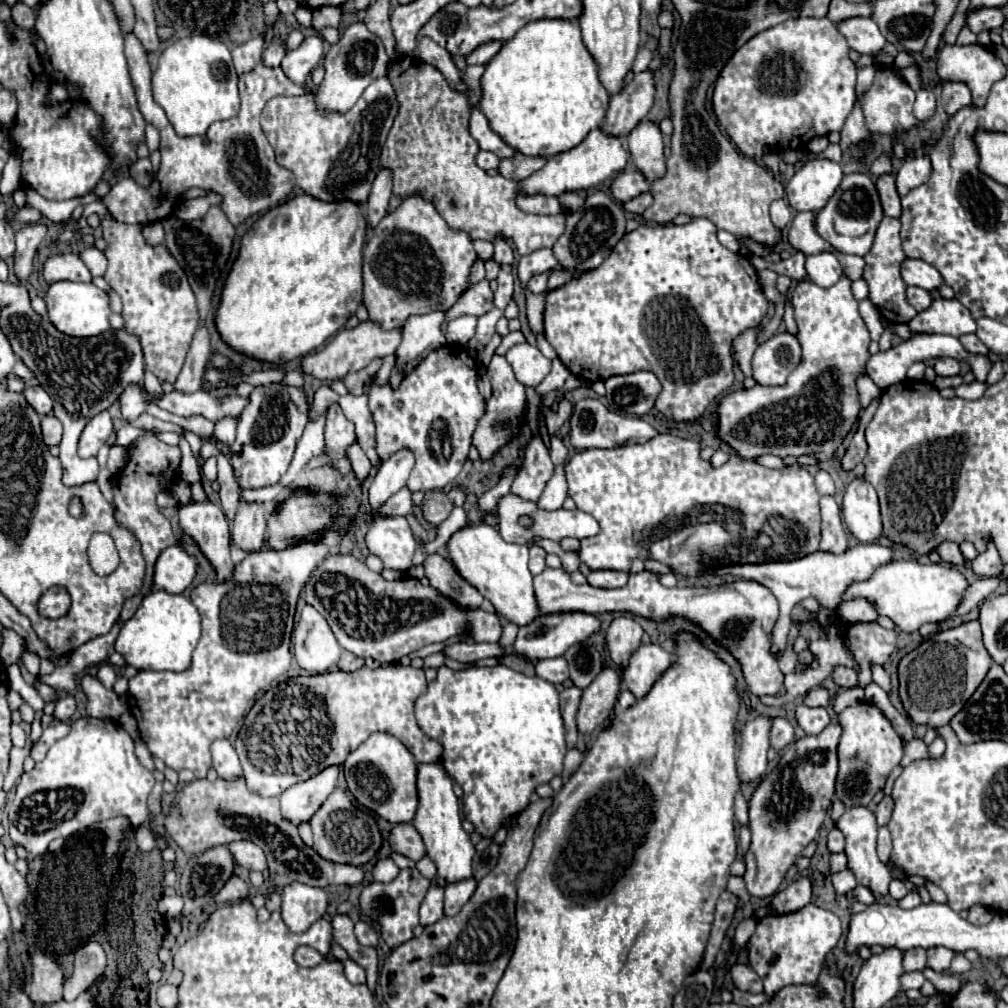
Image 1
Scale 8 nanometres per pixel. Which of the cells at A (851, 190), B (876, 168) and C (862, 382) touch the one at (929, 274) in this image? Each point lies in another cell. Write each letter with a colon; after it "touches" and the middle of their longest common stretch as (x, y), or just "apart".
A: apart
B: apart
C: apart

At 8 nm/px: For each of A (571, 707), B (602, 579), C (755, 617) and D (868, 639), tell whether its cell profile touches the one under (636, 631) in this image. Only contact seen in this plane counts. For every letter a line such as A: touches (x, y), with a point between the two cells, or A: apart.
A: apart
B: apart
C: touches (627, 613)
D: apart

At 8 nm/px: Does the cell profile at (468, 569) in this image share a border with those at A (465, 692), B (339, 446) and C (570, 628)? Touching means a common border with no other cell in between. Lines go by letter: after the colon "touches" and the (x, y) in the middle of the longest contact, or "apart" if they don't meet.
A: apart
B: apart
C: touches (531, 622)

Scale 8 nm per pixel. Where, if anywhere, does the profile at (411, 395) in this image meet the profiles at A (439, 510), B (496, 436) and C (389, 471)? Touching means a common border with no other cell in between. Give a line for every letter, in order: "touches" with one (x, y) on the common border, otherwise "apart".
A: touches (436, 490)
B: touches (477, 423)
C: touches (414, 460)

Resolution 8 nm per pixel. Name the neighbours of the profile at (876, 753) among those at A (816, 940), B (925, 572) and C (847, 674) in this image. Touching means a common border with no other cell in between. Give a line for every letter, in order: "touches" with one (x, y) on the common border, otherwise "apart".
A: apart
B: apart
C: apart

